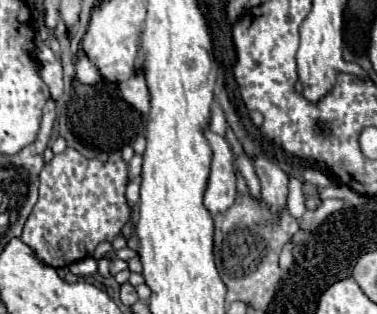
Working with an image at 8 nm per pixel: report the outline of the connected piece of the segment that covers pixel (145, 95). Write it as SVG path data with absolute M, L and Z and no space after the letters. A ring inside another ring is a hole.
M139 70L135 72L135 76L131 76L129 80L119 84L119 92L123 96L125 102L129 102L131 106L135 106L139 112L147 114L149 112L149 90L147 90L147 82L145 82L145 74Z

